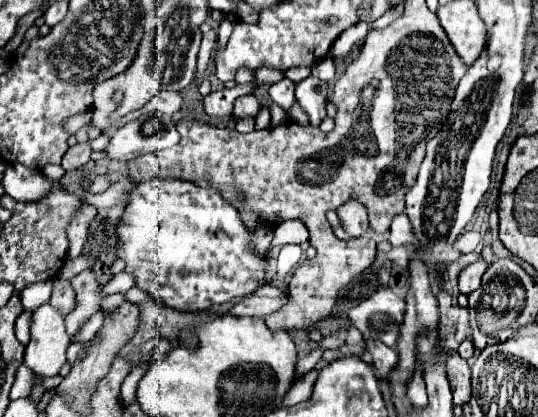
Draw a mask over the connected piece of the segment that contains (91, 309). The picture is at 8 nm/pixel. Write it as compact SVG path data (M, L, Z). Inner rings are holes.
M85 269L79 275L75 275L71 279L71 285L77 293L77 299L73 311L67 315L67 335L73 339L81 331L81 327L89 321L89 317L101 311L101 301L105 299L105 293L103 285L97 281L91 269Z

